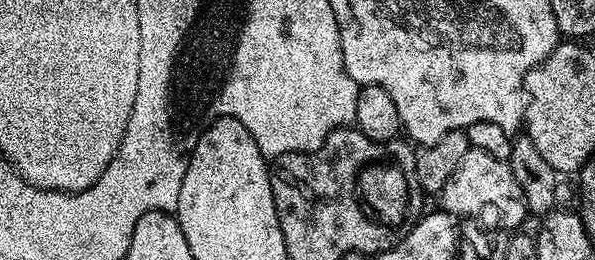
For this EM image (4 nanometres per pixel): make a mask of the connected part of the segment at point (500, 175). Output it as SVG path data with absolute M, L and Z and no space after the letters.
M473 149L464 153L464 161L460 161L448 185L444 185L440 199L442 199L441 210L455 217L478 217L487 207L488 210L495 211L502 218L501 226L506 229L521 228L523 226L521 223L528 219L524 193L512 173L509 162L492 157L492 153Z

